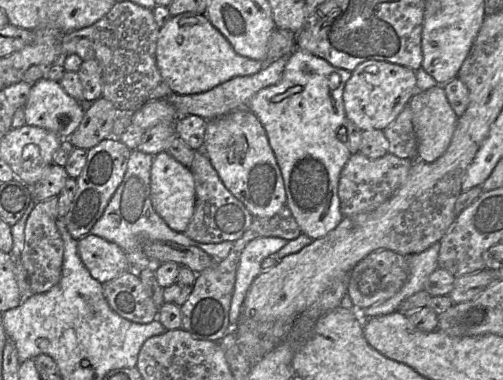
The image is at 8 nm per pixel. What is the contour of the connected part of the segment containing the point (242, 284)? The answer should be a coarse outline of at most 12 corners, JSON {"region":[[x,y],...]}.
{"region":[[258,237],[244,247],[236,271],[230,328],[239,320],[246,293],[262,261],[287,242]]}

